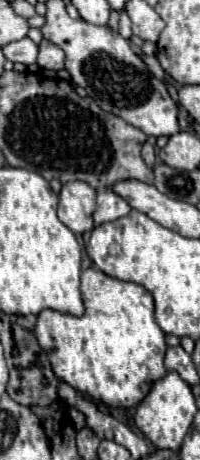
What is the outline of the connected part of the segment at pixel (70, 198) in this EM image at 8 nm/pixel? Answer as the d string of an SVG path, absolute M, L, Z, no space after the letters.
M73 181L65 183L59 193L59 221L69 227L77 237L93 231L95 211L95 189L87 183Z

